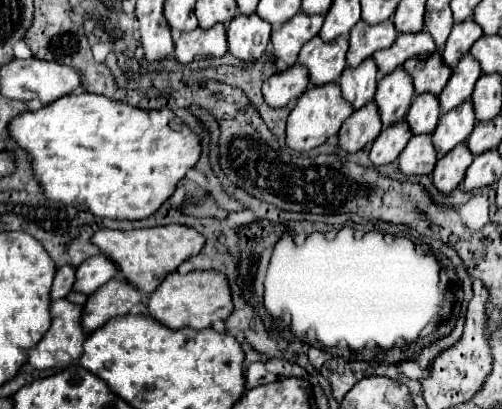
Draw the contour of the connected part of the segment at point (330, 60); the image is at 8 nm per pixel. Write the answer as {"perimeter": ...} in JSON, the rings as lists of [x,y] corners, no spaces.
{"perimeter":[[[319,36],[309,40],[301,52],[299,62],[309,70],[311,84],[323,86],[337,82],[345,68],[347,38],[337,38],[337,42],[321,42]]]}

